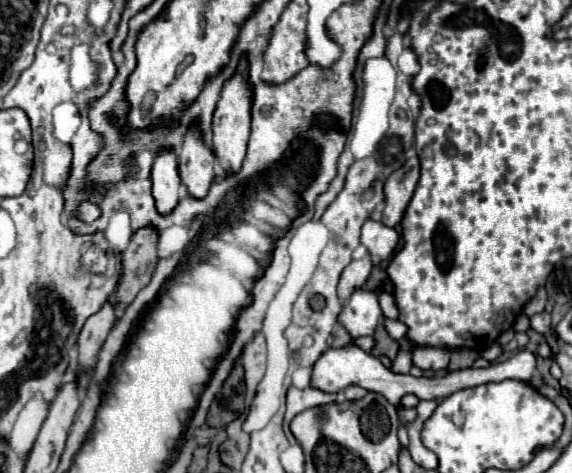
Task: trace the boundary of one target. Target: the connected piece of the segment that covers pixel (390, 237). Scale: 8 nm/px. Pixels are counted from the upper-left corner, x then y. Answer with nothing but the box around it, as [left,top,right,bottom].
[362,219,398,259]

